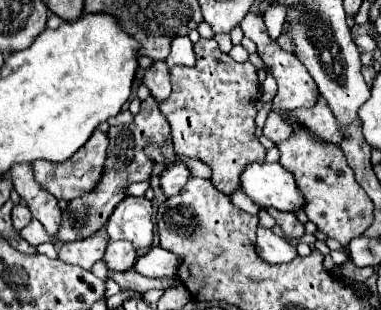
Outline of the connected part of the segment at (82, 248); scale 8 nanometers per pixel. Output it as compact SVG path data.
M93 235L91 239L63 243L59 247L59 259L69 265L79 265L83 269L91 269L105 255L105 239L103 235Z

